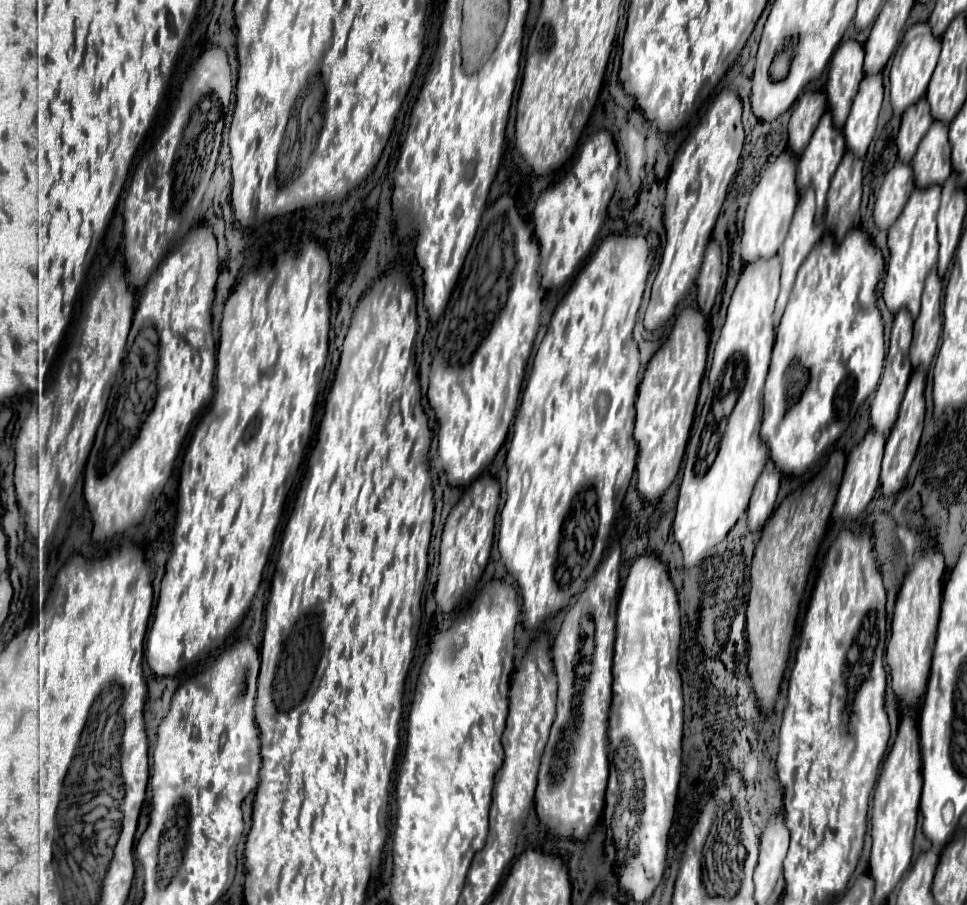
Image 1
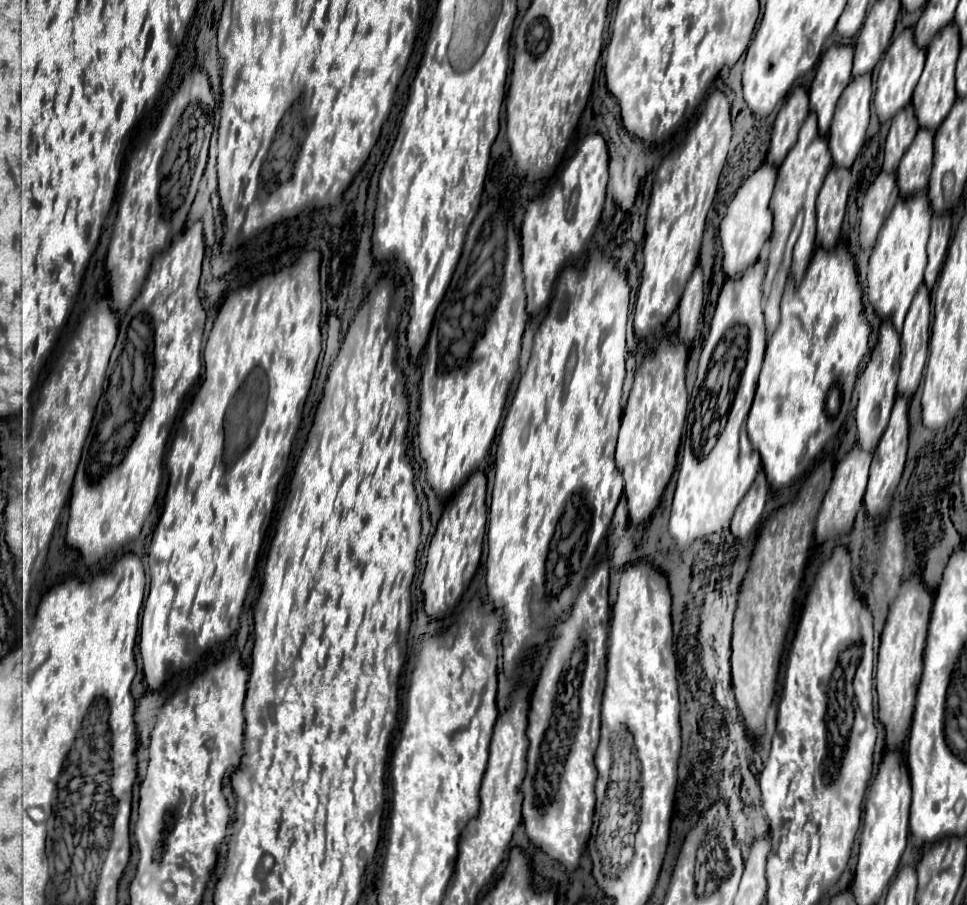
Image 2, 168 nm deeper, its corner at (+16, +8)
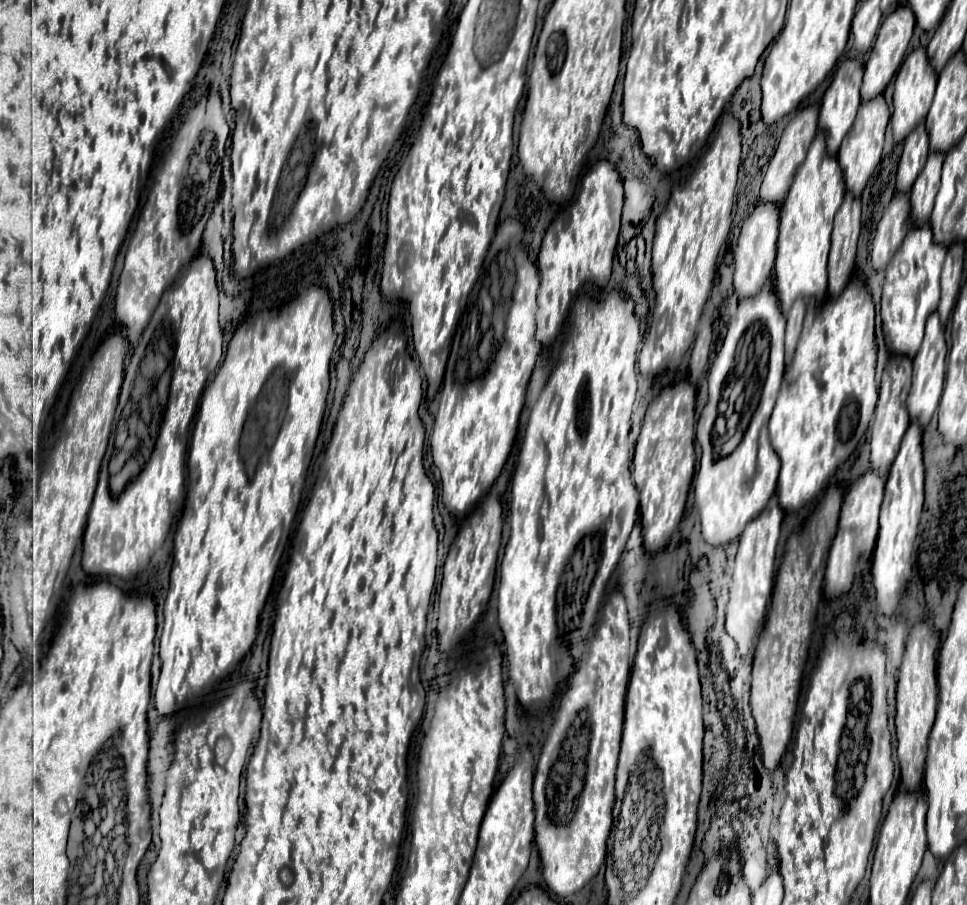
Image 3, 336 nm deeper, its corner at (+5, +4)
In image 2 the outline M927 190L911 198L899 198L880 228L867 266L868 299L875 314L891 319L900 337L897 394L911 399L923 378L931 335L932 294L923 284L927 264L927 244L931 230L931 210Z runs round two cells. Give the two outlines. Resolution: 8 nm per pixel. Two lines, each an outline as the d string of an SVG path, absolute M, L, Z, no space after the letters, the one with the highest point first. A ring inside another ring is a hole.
M927 190L911 198L899 198L891 214L880 228L867 266L868 299L875 314L891 319L901 334L907 311L920 285L923 285L927 264L927 244L931 230L931 210Z
M926 284L920 285L912 299L900 337L901 353L899 355L899 376L897 380L897 394L911 399L923 378L923 369L928 359L928 345L931 335L932 322L932 294Z

